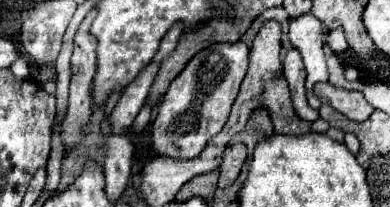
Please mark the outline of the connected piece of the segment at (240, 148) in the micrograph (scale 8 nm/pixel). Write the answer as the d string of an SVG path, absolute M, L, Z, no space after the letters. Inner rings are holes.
M232 144L224 150L222 164L220 164L218 188L228 188L238 178L244 160L246 160L246 146L244 144Z

